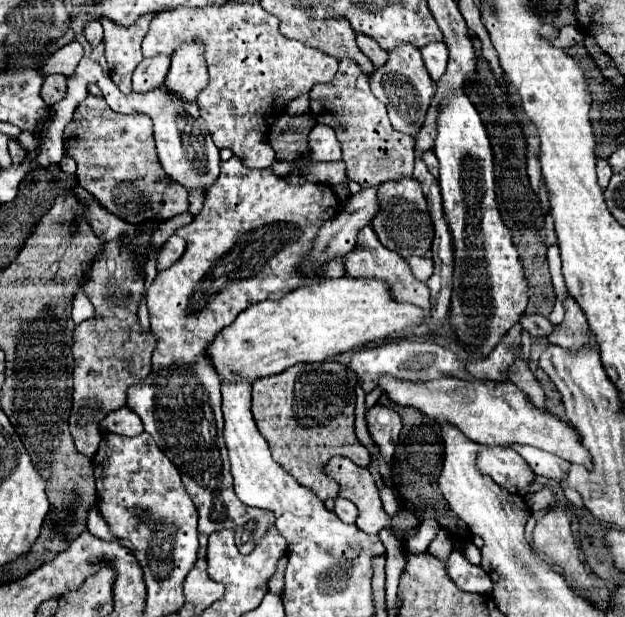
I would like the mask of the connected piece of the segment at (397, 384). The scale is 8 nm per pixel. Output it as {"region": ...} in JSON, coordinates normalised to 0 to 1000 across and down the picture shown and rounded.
{"region":[[[611,608],[602,621],[614,630],[624,650],[637,653],[640,660],[662,660],[675,666],[682,676],[694,682],[714,682],[733,692],[749,712],[771,718],[771,721],[803,721],[813,724],[819,718],[851,721],[886,734],[912,750],[941,754],[944,760],[944,734],[931,728],[931,718],[918,695],[896,682],[893,676],[880,673],[877,666],[858,663],[838,634],[832,634],[822,621],[790,624],[765,624],[752,618],[733,618],[723,611],[694,614],[694,618],[646,618],[627,608]]]}

